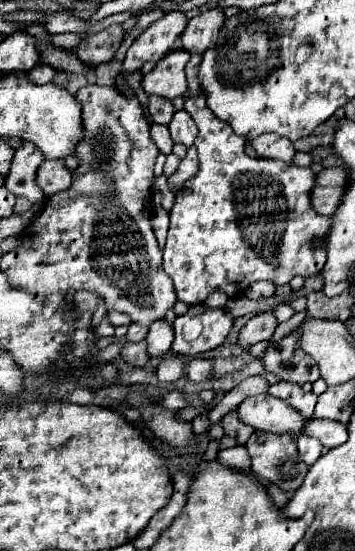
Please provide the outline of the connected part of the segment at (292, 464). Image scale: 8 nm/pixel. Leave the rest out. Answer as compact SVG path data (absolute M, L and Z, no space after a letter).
M256 430L246 450L252 458L252 472L272 484L278 484L286 492L296 492L308 472L308 466L300 460L296 440L292 436L276 436Z

